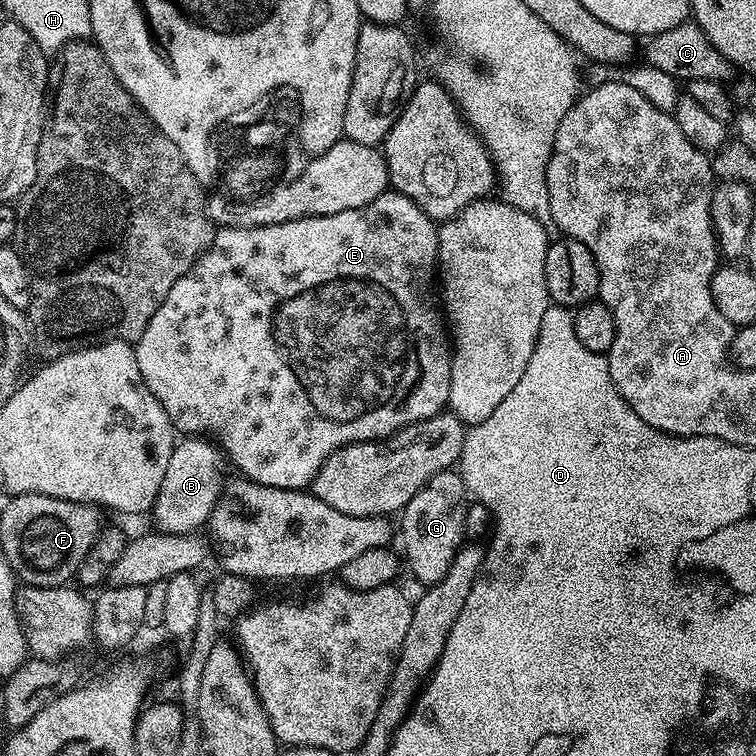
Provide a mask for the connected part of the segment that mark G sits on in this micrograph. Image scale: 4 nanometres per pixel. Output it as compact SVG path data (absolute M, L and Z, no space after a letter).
M459 471L439 472L430 478L430 482L426 482L426 486L422 486L422 490L418 490L418 494L414 494L414 498L410 498L404 511L399 513L398 532L404 535L402 556L407 571L408 568L412 571L413 578L420 586L439 582L446 574L454 554L465 543L464 515L468 512L468 504L464 496L466 489Z

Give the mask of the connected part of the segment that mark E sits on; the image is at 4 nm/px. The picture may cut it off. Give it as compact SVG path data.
M389 190L389 191L386 191L386 192L384 192L384 193L382 193L382 194L381 194L381 195L380 195L380 196L379 196L379 197L378 197L378 198L374 198L374 202L370 202L370 203L369 203L369 204L367 204L367 206L366 206L366 207L365 207L365 208L355 208L355 209L354 209L354 210L342 210L342 211L341 211L341 212L339 212L339 213L338 213L338 214L326 214L326 215L325 215L325 216L303 216L303 217L302 217L302 218L298 218L298 219L297 219L297 220L290 220L290 221L288 221L288 222L278 222L278 223L277 223L277 224L267 224L267 225L266 225L266 226L254 226L254 227L253 227L253 228L242 228L242 227L239 227L239 226L224 226L224 227L221 227L221 228L220 228L220 229L219 229L219 231L217 231L217 232L216 232L216 233L215 233L215 235L213 235L213 237L212 237L212 244L211 244L211 245L210 245L210 246L209 246L209 248L207 248L207 250L205 250L205 252L204 252L204 253L202 253L202 254L201 254L201 256L200 256L200 257L198 257L198 259L197 259L197 260L196 260L196 265L194 265L194 266L193 266L193 267L192 267L192 269L190 269L190 271L188 271L188 273L187 273L187 274L186 274L186 275L184 275L184 276L183 276L183 277L182 277L182 278L178 278L178 282L174 282L174 286L173 286L173 287L172 287L172 289L171 289L171 290L170 290L170 294L166 294L166 298L165 298L165 299L164 299L164 301L163 301L163 302L162 302L162 306L158 306L158 310L154 310L154 318L150 318L150 322L149 322L149 323L148 323L148 325L147 325L147 326L146 326L146 330L142 330L142 334L141 334L141 335L140 335L140 339L139 339L139 340L137 340L137 341L135 341L135 344L134 344L134 351L135 351L135 354L136 354L136 361L137 361L137 362L138 362L138 370L139 370L139 371L140 371L140 373L141 373L141 374L142 374L142 378L143 378L143 379L144 379L144 385L145 385L145 386L147 386L147 388L148 388L148 389L149 389L149 390L150 390L150 394L154 394L154 398L158 398L158 402L159 402L159 403L160 403L160 405L161 405L161 406L162 406L162 410L166 410L166 414L167 414L167 415L168 415L168 417L169 417L169 418L170 418L170 422L171 422L171 423L172 423L172 427L173 427L173 429L175 429L175 431L176 431L176 432L177 432L177 433L180 433L180 432L184 432L184 433L180 433L180 434L207 434L207 435L208 435L208 436L209 436L209 437L211 437L211 439L212 439L212 440L213 440L213 441L215 441L215 443L216 443L216 444L217 444L217 445L218 445L218 447L219 447L219 449L220 449L220 451L221 451L221 453L223 453L223 455L224 455L224 456L225 456L225 457L227 457L227 459L228 459L228 460L229 460L229 461L230 461L230 464L231 464L231 467L232 467L232 464L233 464L233 466L234 466L234 467L236 467L236 468L237 468L237 470L238 470L238 471L240 471L240 472L237 472L237 473L239 473L239 475L240 475L240 476L241 476L241 477L243 477L243 479L246 479L246 480L252 480L252 481L254 481L254 483L256 483L256 484L261 484L261 485L262 485L262 486L274 486L274 487L275 487L275 488L294 488L294 489L297 489L297 490L304 490L304 489L307 489L307 488L308 488L308 487L309 487L309 485L311 485L311 483L312 483L312 479L313 479L313 478L315 478L315 476L316 476L316 474L317 474L317 472L318 472L318 470L319 470L319 469L320 469L320 467L322 467L322 466L323 466L323 465L324 465L324 463L325 463L325 462L326 462L326 458L330 458L330 454L331 454L331 453L332 453L332 452L333 452L333 451L334 451L334 450L338 450L338 449L339 449L339 448L341 448L341 447L342 447L342 446L346 446L346 445L347 445L347 444L356 444L356 443L358 443L358 442L359 442L359 440L379 440L379 439L380 439L380 437L381 437L381 436L389 436L389 435L390 435L390 434L391 434L391 432L397 432L397 431L398 431L398 429L399 429L399 428L404 428L404 427L406 427L406 425L408 425L408 424L413 424L413 423L414 423L414 422L418 422L418 421L419 421L419 420L425 420L425 419L426 419L426 418L430 418L430 417L431 417L431 416L436 416L436 415L438 415L438 414L439 414L439 412L443 412L443 411L445 411L445 408L446 408L446 405L447 405L447 403L448 403L448 395L449 395L449 394L450 394L450 370L451 370L451 369L452 369L452 354L451 354L451 351L450 351L450 340L449 340L449 337L448 337L448 336L447 336L447 335L446 335L446 324L445 324L445 321L444 321L444 320L443 320L443 319L442 319L442 312L441 312L441 309L440 309L440 308L439 308L439 307L438 307L438 296L437 296L437 293L436 293L436 296L435 296L435 294L434 294L434 293L432 293L432 284L433 284L433 288L434 288L434 281L435 281L435 280L436 280L436 279L437 279L437 276L438 276L438 257L439 257L439 254L440 254L440 251L439 251L439 250L438 250L438 228L437 228L437 225L436 225L436 224L435 224L435 223L434 223L434 222L433 222L433 220L431 220L431 218L429 218L429 216L427 216L427 214L426 214L426 213L425 213L425 212L424 212L424 211L423 211L423 210L421 210L421 208L420 208L420 207L419 207L419 206L418 206L418 205L416 205L416 204L415 204L415 202L414 202L414 201L413 201L413 200L411 200L411 199L410 199L410 198L406 198L406 197L405 197L405 196L404 196L404 195L403 195L403 194L401 194L401 193L400 193L400 192L398 192L398 191L395 191L395 190Z

